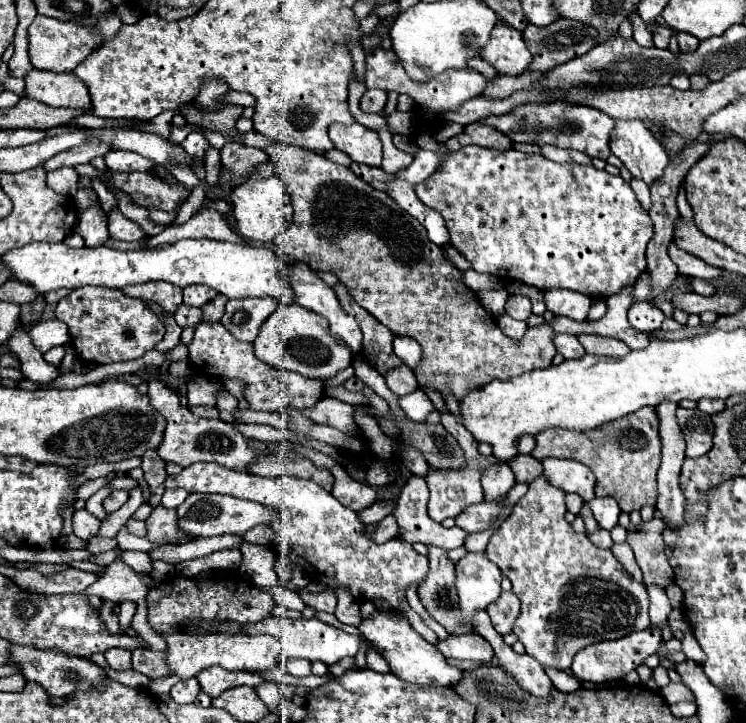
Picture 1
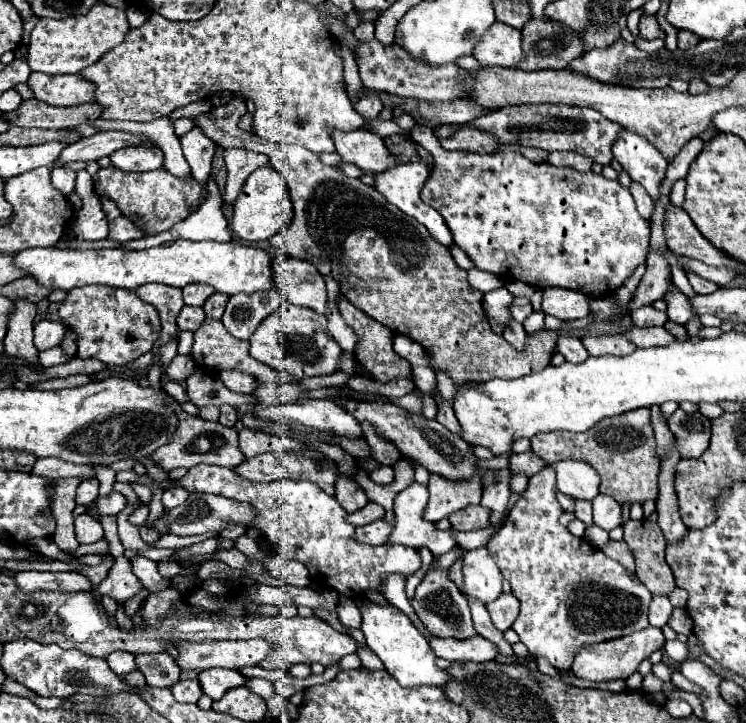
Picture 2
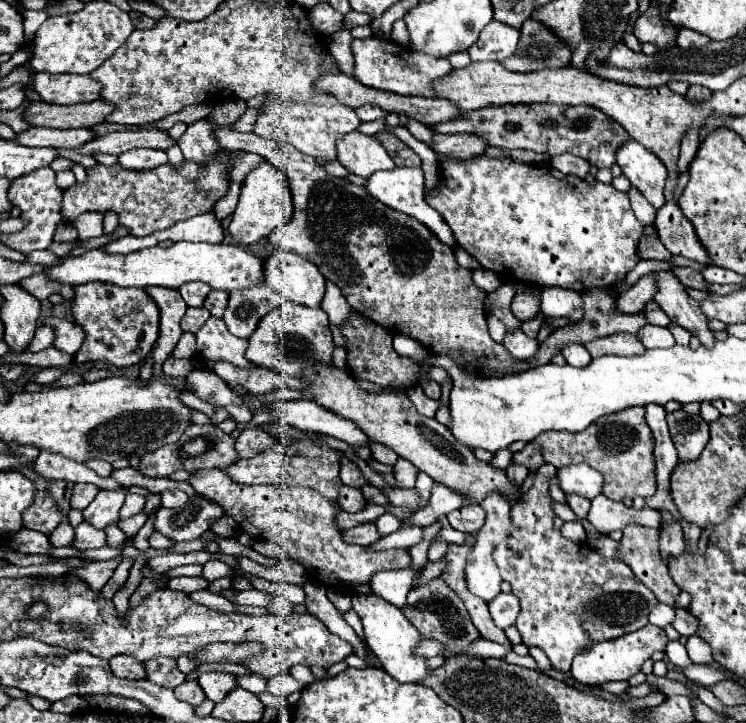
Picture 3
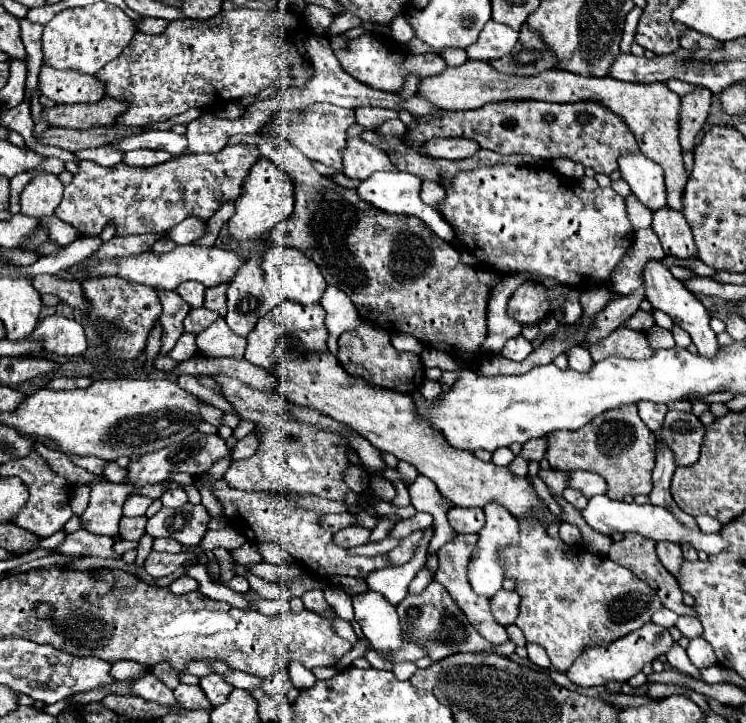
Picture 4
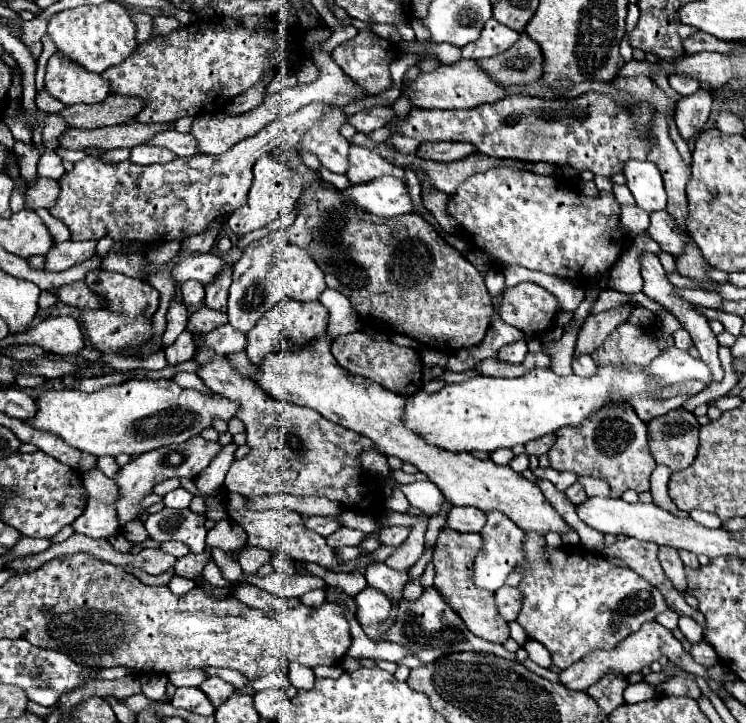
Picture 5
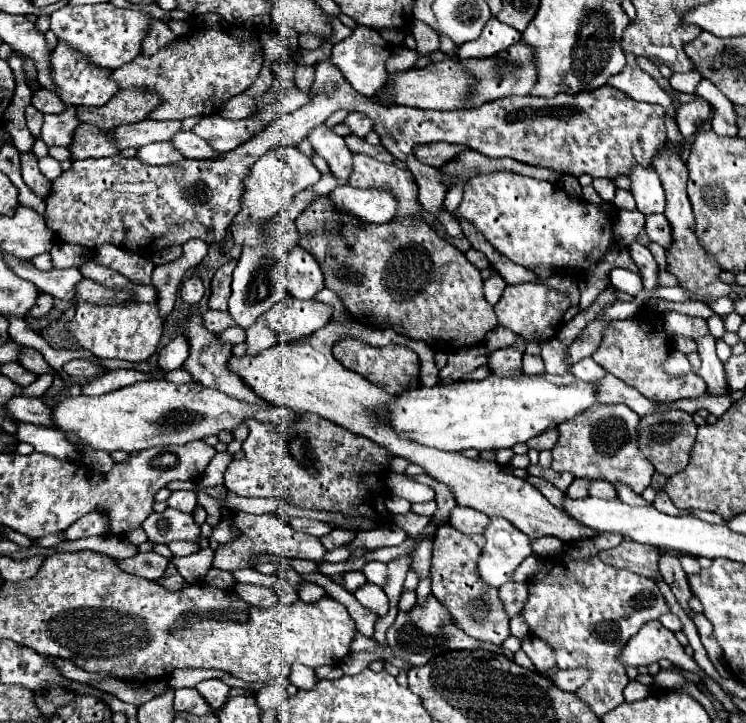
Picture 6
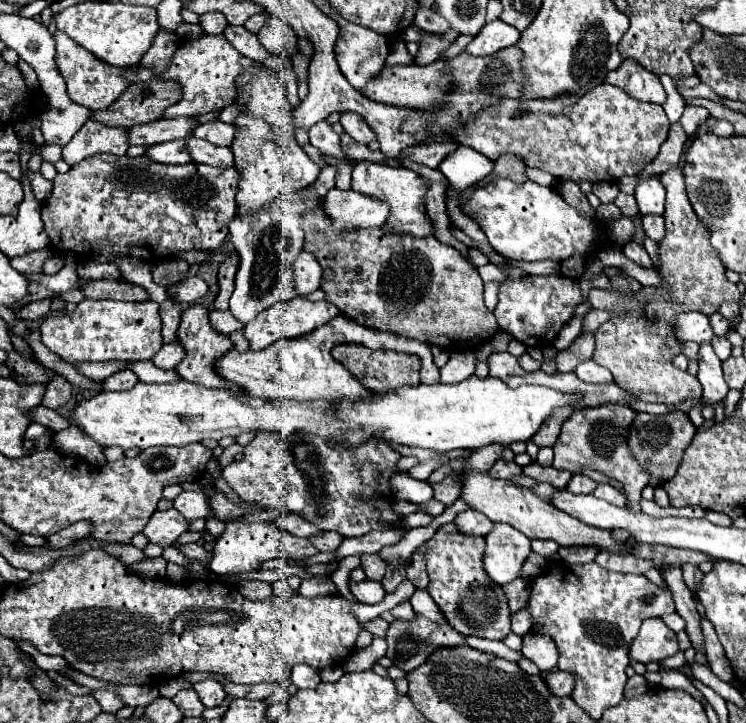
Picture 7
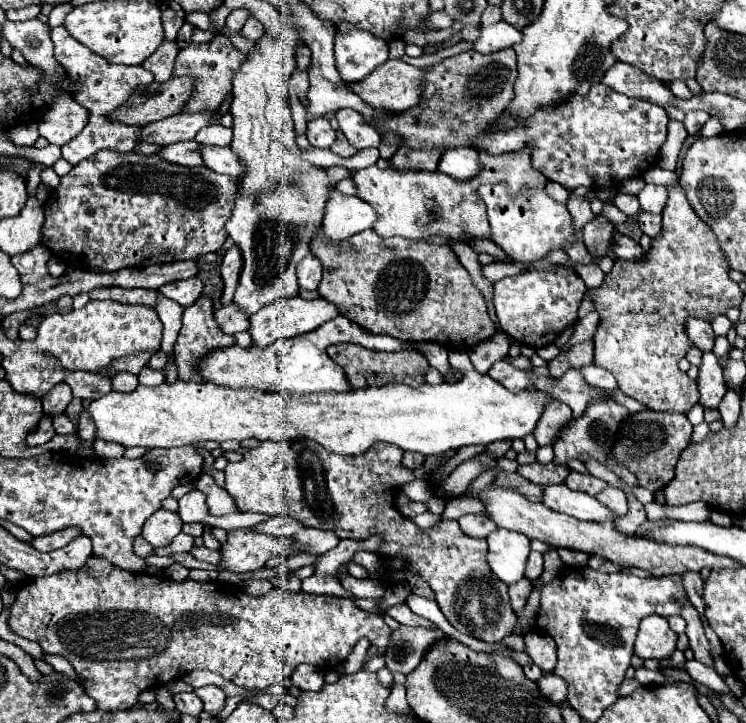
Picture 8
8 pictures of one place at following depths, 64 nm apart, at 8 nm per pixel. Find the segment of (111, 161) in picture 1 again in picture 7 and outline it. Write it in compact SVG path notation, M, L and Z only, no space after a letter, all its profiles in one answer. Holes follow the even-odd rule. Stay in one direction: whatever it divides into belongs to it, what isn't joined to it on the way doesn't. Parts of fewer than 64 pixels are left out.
M170 140L168 144L154 144L152 148L146 148L144 154L152 162L160 164L186 164L192 162L190 154L184 148L184 140Z

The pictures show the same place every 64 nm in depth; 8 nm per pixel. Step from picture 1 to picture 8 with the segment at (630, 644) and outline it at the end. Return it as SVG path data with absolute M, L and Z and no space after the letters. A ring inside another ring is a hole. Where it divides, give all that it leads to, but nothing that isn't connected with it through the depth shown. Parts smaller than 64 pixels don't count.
M648 616L640 622L640 632L634 644L634 654L642 660L664 660L676 650L676 634L670 630L668 620L662 616ZM554 672L544 674L540 680L540 690L544 692L544 696L548 696L552 702L564 702L568 696L568 684L564 684L564 680L560 680L560 676L554 676Z

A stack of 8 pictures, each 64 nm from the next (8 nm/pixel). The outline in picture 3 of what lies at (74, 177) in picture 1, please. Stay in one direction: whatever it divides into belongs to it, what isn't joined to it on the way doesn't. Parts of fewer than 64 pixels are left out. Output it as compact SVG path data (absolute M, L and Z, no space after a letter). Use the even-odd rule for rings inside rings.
M72 170L56 172L56 184L58 184L58 188L62 188L62 190L68 190L68 188L70 188L74 182L76 182L76 178L74 178Z

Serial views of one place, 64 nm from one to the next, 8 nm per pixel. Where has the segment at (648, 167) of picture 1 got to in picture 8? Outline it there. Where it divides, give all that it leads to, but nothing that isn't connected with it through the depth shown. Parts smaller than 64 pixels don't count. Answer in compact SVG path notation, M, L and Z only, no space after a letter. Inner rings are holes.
M646 184L638 192L638 202L640 202L642 212L650 212L650 214L662 214L666 198L668 198L666 188L658 184Z

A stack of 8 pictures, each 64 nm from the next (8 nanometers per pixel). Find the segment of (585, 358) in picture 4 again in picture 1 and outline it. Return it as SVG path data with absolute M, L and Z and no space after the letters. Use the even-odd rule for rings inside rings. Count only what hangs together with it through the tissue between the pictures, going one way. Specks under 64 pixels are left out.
M556 334L554 346L564 358L582 358L586 354L582 344L578 342L578 338L572 336L572 334Z

